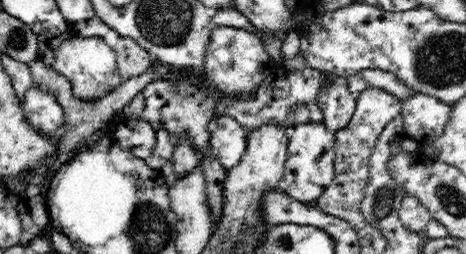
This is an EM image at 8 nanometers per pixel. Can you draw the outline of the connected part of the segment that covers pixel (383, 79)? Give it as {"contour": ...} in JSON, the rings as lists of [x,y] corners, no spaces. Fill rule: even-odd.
{"contour":[[[367,69],[347,79],[350,90],[359,95],[364,90],[367,90],[367,88],[379,88],[392,94],[392,96],[400,101],[407,100],[410,96],[414,95],[411,88],[404,84],[404,81],[398,79],[393,73],[382,70]]]}

